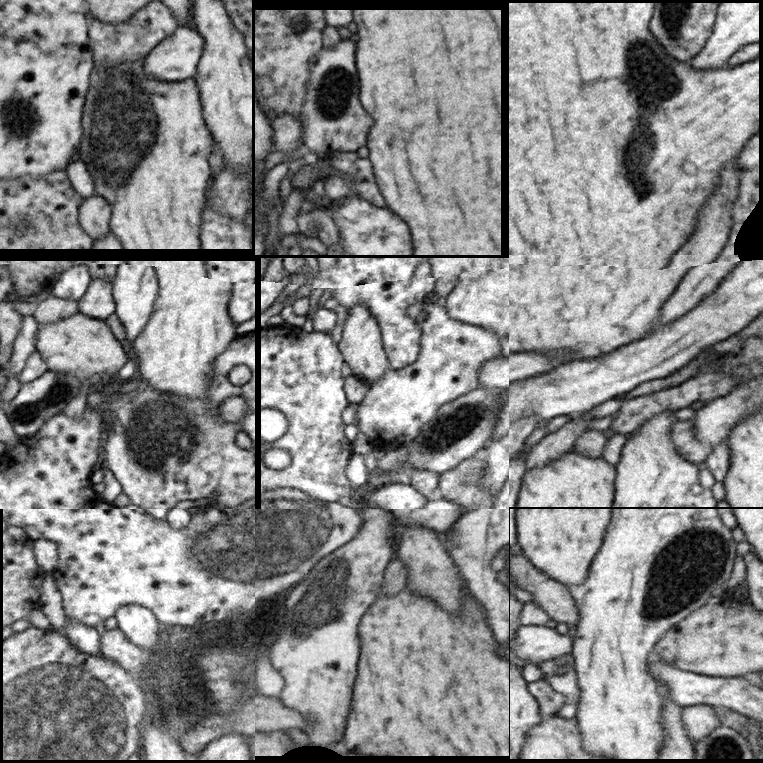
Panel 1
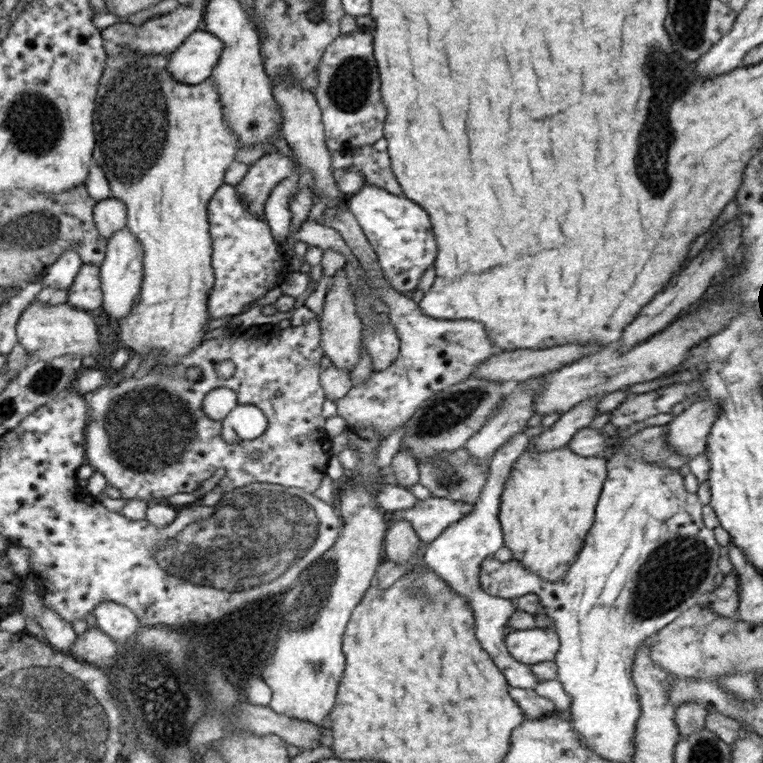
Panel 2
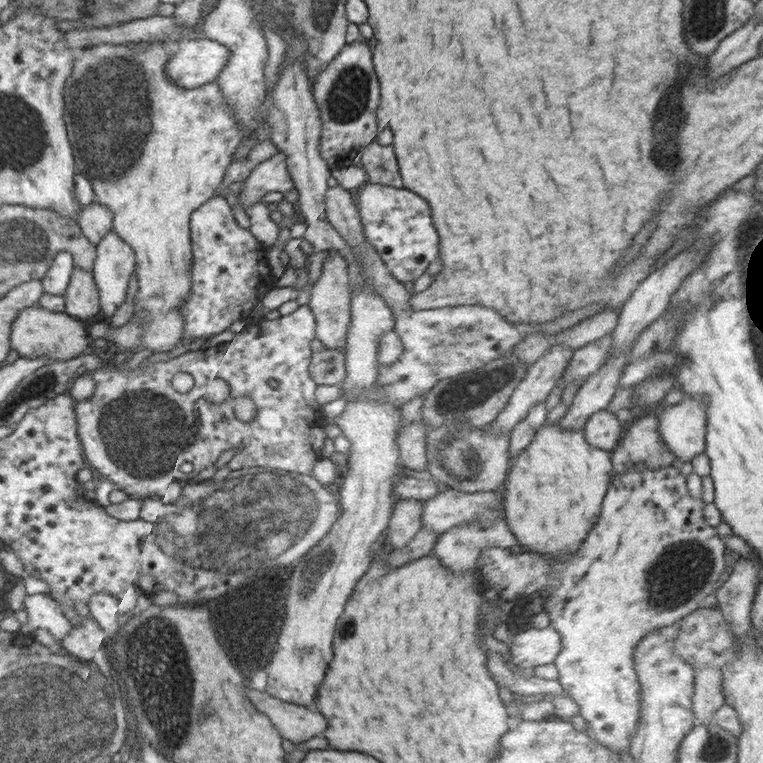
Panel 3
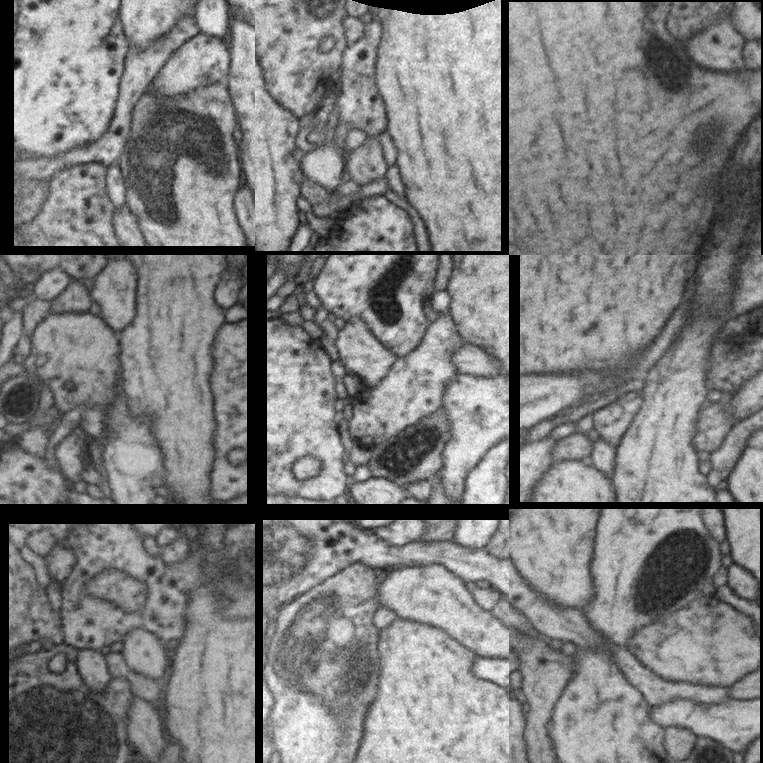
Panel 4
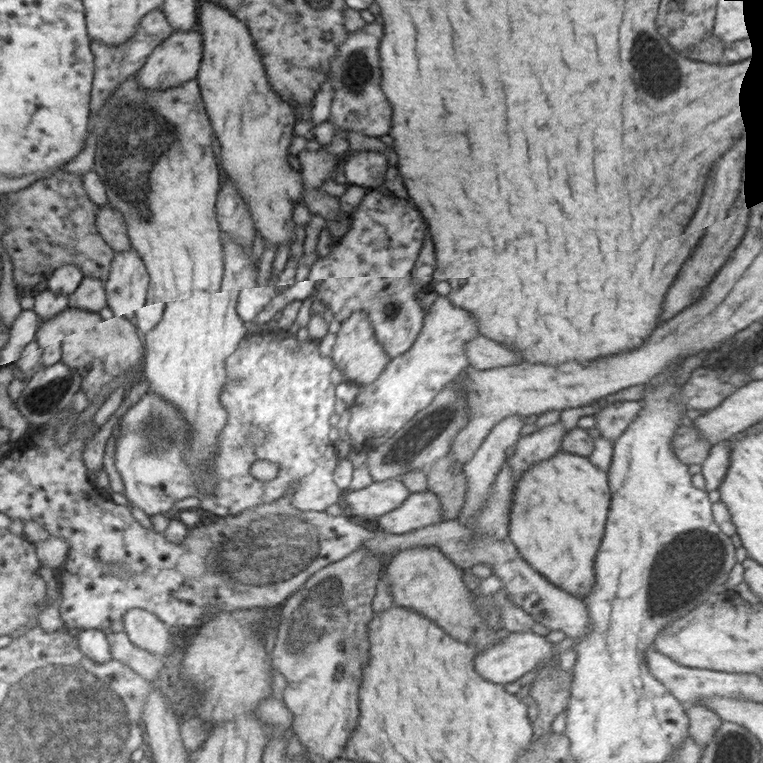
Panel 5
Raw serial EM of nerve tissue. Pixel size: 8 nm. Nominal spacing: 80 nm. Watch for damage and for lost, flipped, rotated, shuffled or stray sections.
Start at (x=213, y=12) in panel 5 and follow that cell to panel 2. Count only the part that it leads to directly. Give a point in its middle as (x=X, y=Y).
(x=251, y=112)

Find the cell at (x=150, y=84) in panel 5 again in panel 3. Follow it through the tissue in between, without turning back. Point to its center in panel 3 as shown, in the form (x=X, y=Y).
(x=198, y=61)

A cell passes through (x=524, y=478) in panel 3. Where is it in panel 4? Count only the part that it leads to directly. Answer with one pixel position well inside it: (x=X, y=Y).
(x=551, y=533)

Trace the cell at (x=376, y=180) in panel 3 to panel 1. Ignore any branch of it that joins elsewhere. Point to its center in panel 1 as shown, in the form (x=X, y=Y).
(x=345, y=162)

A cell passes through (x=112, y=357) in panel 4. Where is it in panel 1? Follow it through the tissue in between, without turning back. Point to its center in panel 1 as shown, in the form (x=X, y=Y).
(x=78, y=346)

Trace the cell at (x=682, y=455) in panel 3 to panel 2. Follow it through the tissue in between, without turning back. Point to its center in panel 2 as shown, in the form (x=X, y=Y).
(x=689, y=433)

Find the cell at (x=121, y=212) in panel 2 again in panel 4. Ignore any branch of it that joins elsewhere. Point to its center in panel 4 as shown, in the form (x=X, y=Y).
(x=126, y=224)

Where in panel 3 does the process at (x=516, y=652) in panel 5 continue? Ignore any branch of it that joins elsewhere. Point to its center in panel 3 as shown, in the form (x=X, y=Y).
(x=532, y=647)

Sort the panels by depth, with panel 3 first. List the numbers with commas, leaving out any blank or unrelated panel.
3, 2, 1, 5, 4

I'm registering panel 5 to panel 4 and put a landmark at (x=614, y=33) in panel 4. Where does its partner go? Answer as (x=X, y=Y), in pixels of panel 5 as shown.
(x=608, y=35)

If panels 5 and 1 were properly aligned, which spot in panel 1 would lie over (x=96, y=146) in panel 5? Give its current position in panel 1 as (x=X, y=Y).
(x=90, y=138)

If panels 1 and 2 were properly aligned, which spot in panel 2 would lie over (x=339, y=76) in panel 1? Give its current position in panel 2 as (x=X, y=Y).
(x=360, y=67)

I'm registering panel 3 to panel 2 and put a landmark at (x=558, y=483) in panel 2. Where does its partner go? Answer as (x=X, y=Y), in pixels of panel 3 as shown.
(x=568, y=477)

